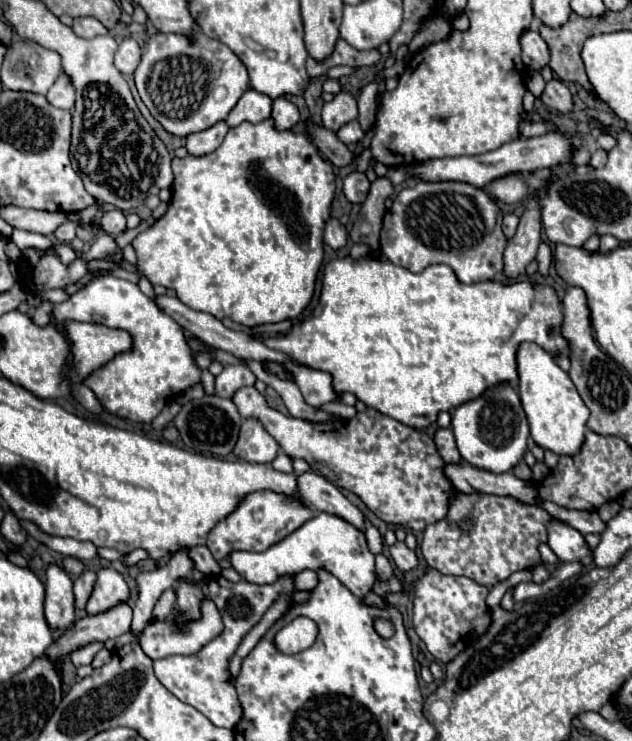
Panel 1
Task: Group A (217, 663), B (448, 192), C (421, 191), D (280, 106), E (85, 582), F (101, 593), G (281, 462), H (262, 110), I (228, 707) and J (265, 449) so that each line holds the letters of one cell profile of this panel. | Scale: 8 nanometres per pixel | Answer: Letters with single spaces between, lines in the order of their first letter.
A I
B C
D
E
F
G
H
J

